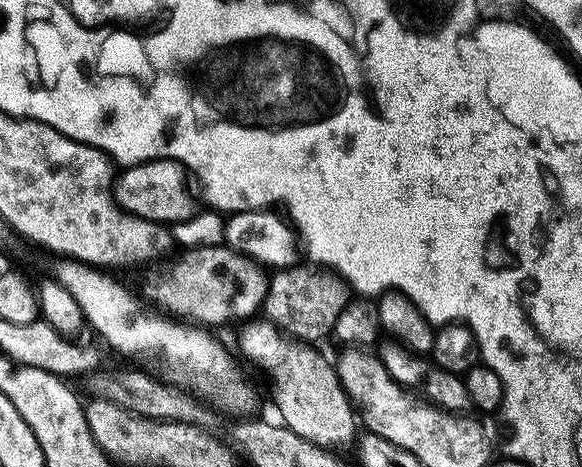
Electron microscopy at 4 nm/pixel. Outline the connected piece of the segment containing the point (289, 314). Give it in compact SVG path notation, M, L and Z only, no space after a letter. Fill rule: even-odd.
M298 267L283 268L275 271L269 277L266 285L266 297L262 302L260 312L265 319L275 324L287 336L303 342L318 342L314 340L322 340L325 336L329 337L333 333L336 326L336 318L340 318L340 310L344 310L344 306L348 303L348 295L346 296L348 285L341 276L329 270L323 270L321 267Z

